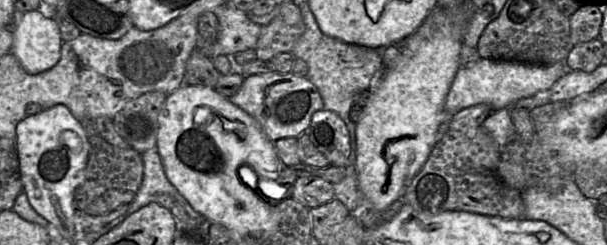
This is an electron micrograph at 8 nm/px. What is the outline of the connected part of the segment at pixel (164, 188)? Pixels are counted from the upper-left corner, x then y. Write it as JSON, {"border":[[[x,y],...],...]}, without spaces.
{"border":[[[156,146],[141,156],[144,163],[143,180],[134,200],[128,205],[126,216],[153,202],[154,195],[167,194],[178,201],[190,217],[199,218],[199,214],[168,180]]]}

